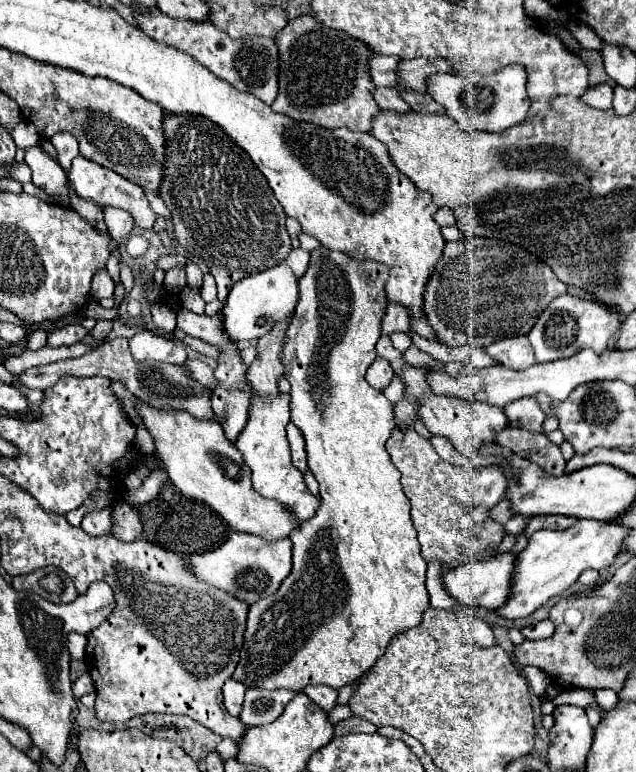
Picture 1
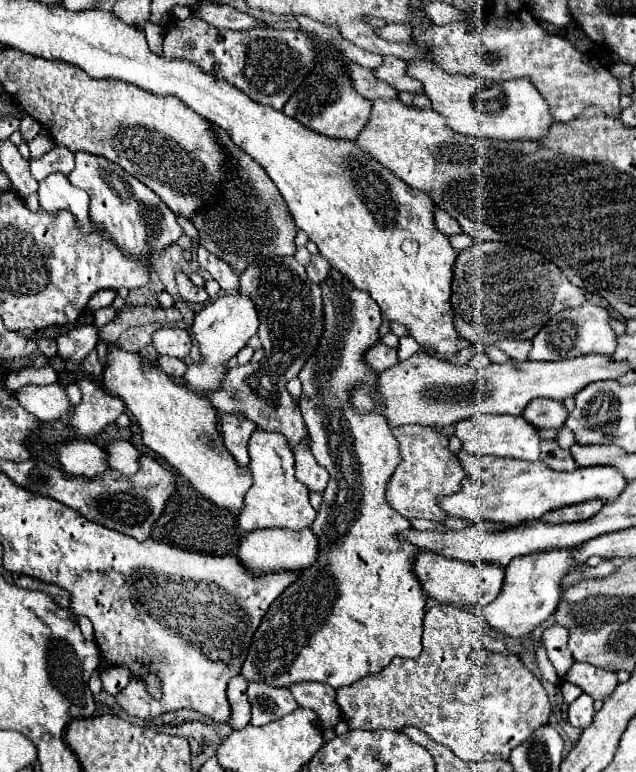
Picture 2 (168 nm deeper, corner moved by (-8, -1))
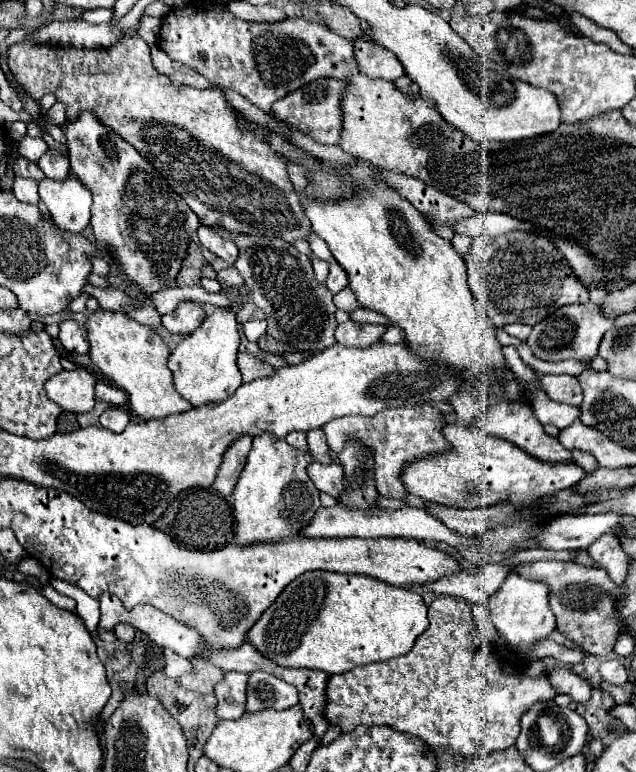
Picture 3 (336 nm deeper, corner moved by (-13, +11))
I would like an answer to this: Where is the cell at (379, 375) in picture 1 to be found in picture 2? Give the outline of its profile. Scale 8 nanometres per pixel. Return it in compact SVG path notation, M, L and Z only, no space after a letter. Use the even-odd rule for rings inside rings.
M377 342L373 348L367 350L367 364L375 370L375 372L385 372L389 368L395 366L395 362L399 362L397 358L397 350L393 348L387 348L385 344Z

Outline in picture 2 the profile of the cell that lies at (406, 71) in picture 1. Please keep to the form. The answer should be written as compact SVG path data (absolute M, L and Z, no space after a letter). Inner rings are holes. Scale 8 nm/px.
M387 56L383 66L375 70L375 76L387 84L391 84L393 88L401 90L401 92L411 92L411 94L421 94L423 92L423 84L411 76L407 76L407 62L395 56Z

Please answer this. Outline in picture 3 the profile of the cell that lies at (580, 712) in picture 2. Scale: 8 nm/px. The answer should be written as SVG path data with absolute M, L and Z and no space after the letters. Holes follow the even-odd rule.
M552 670L548 674L548 680L552 686L556 686L558 694L568 694L578 704L586 704L590 698L592 686L570 670Z

